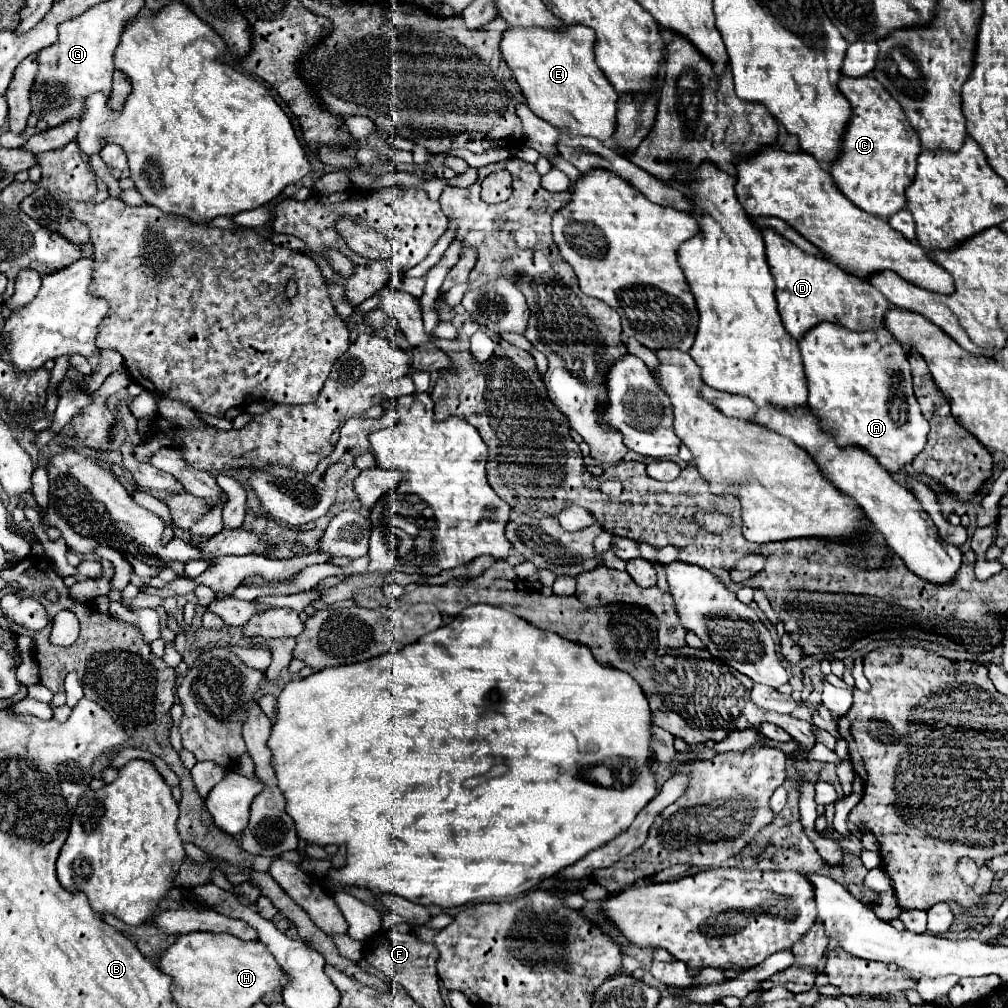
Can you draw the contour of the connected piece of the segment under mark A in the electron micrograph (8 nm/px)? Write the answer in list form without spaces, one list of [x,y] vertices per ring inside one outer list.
[[[822,321],[798,339],[798,347],[808,379],[808,405],[816,411],[816,415],[820,415],[822,427],[834,433],[838,445],[860,445],[876,455],[890,473],[902,471],[902,467],[914,459],[916,451],[922,451],[930,431],[912,391],[908,353],[902,345],[884,327],[870,331],[848,331],[844,325]]]

